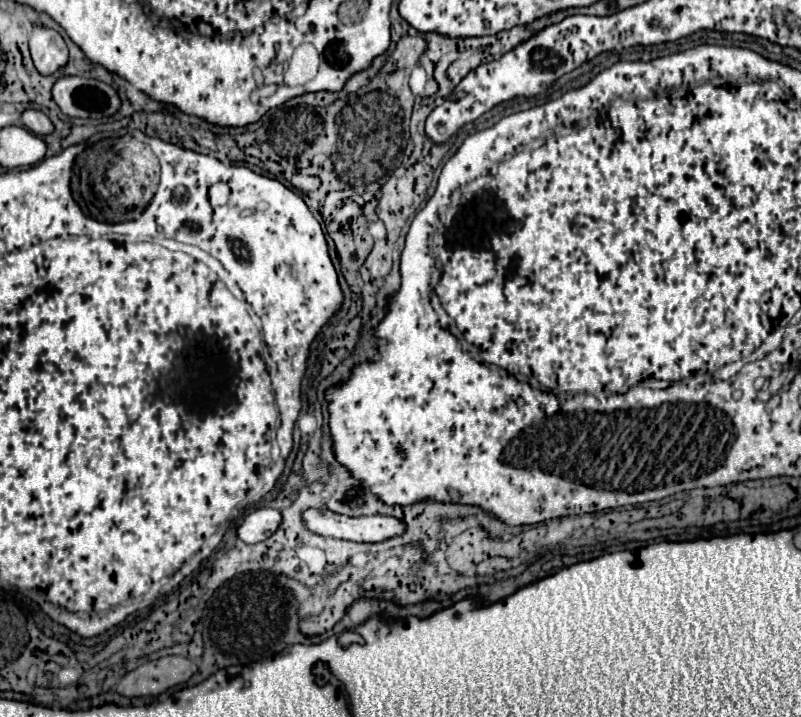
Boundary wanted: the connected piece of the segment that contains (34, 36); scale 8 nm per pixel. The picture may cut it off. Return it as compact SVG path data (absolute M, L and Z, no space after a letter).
M32 26L30 32L30 54L34 68L42 76L50 76L68 62L68 48L56 30Z

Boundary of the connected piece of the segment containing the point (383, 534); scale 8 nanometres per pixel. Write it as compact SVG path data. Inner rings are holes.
M310 508L304 512L306 526L322 536L344 538L352 542L382 542L404 534L406 524L394 516L340 516L330 510Z

